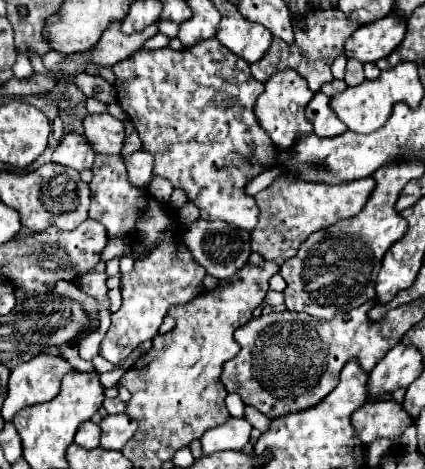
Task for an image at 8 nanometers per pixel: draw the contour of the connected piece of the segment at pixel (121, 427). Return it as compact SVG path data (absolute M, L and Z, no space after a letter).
M126 414L106 416L102 418L100 428L102 428L100 446L106 450L122 450L136 432L136 420L128 418Z

